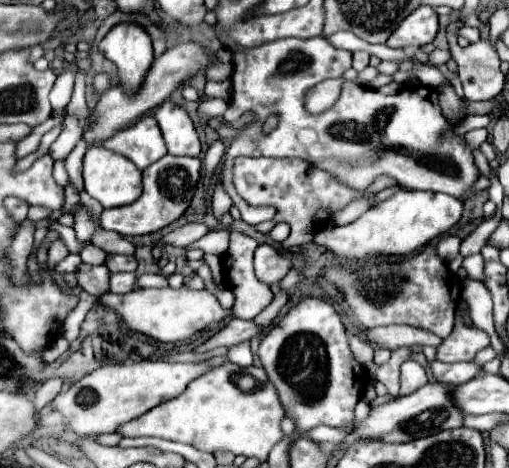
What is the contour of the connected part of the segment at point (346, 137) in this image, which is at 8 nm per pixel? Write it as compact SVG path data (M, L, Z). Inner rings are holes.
M322 37L314 39L278 39L272 43L264 43L260 47L243 48L230 42L224 42L224 45L230 49L234 58L234 73L232 74L232 101L228 107L228 113L224 113L226 121L238 119L246 111L254 111L258 115L256 123L250 127L242 129L242 135L236 137L226 153L224 167L222 167L222 185L234 205L242 213L242 221L250 225L258 225L262 221L274 219L276 209L274 207L252 207L248 205L242 197L238 197L234 185L232 185L232 163L238 155L246 157L300 157L304 161L314 163L316 167L332 173L342 181L342 185L350 185L352 189L364 191L368 189L376 177L388 175L398 181L398 185L408 187L408 189L422 189L422 191L440 191L448 193L460 201L466 201L474 195L468 193L470 185L478 179L478 167L474 165L474 157L464 145L464 137L452 135L452 127L448 127L440 105L438 105L438 93L432 87L418 85L414 89L406 87L396 95L382 95L374 89L366 89L354 83L344 83L340 97L336 105L332 105L328 111L320 115L310 115L304 107L304 97L306 93L316 87L320 81L328 77L340 77L346 69L352 67L352 53L344 49L336 49ZM268 115L278 115L280 123L278 127L270 133L262 133L262 123Z

